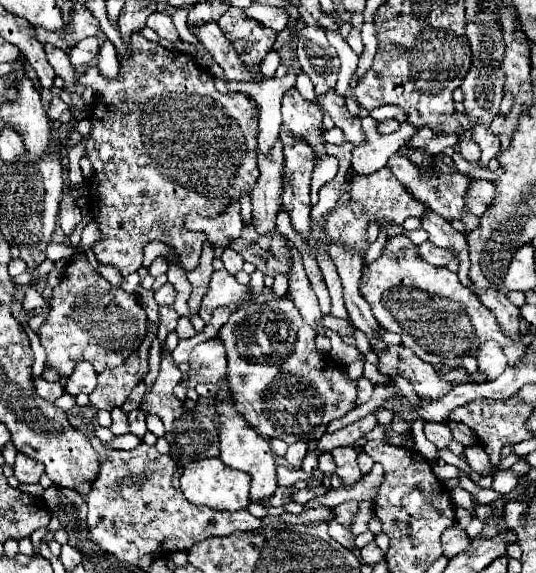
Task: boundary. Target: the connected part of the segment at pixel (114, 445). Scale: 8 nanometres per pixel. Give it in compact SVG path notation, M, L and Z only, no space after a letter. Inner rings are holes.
M126 433L126 435L120 435L116 437L112 443L108 443L110 449L134 449L138 447L140 443L140 437L136 437L134 433Z

